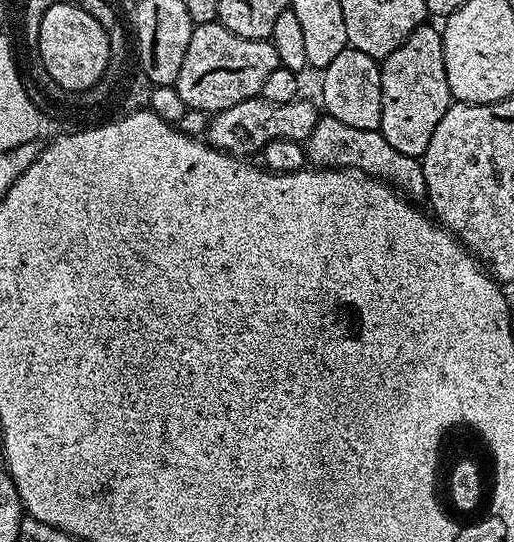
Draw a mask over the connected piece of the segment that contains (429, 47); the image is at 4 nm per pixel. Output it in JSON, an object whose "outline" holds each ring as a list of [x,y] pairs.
{"outline":[[[436,25],[418,26],[386,58],[381,59],[380,84],[382,85],[382,125],[380,127],[384,140],[396,148],[396,152],[404,152],[404,156],[421,159],[428,148],[428,140],[432,140],[432,132],[436,132],[436,124],[440,124],[444,112],[448,112],[451,104],[448,88],[448,72],[444,68],[444,44],[441,29]]]}

